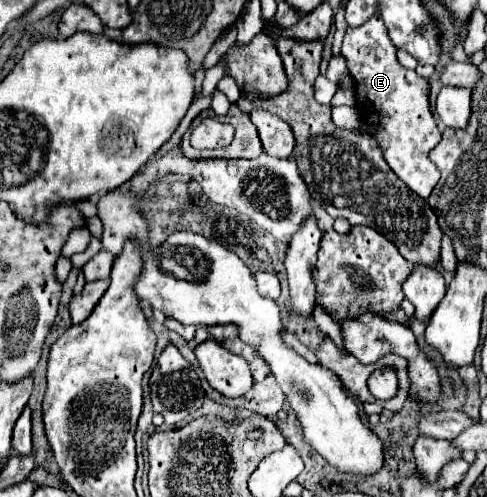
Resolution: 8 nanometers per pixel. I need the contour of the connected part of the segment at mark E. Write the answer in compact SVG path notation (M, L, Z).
M372 17L372 21L366 21L360 27L350 27L344 37L342 55L348 59L348 69L356 81L356 107L360 115L376 127L376 141L382 147L384 159L414 193L428 199L440 179L438 169L428 161L428 153L442 137L430 111L428 81L416 75L416 71L400 67L396 47L392 45L380 17Z

